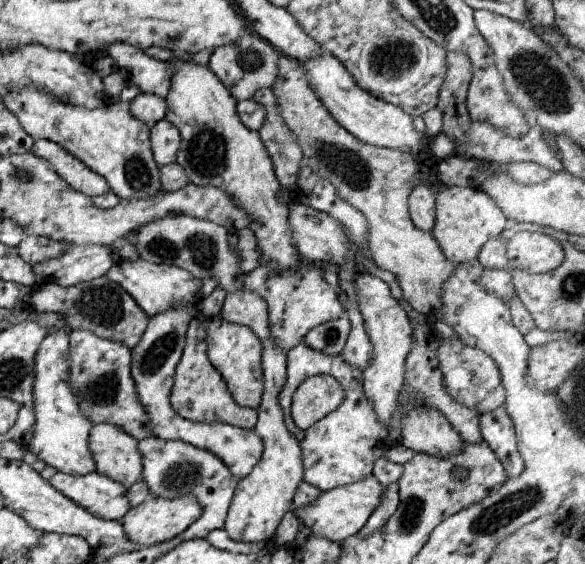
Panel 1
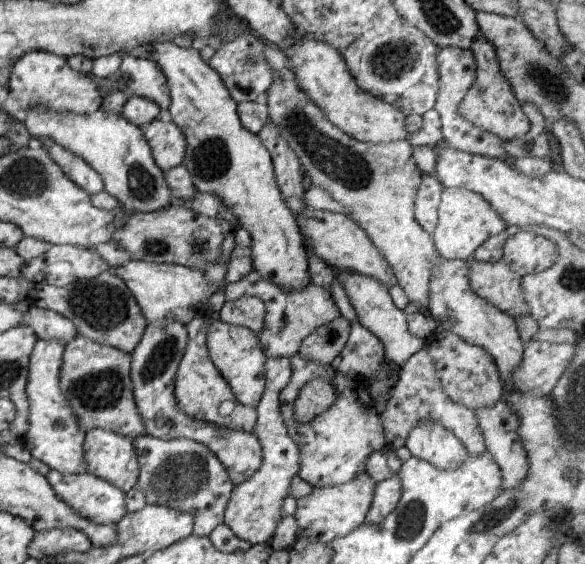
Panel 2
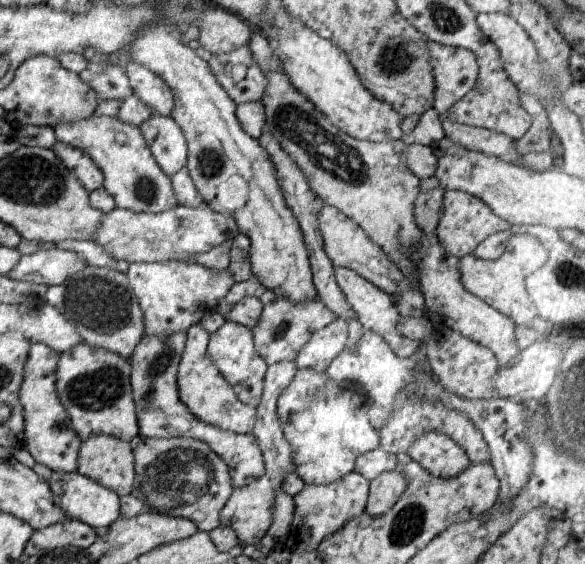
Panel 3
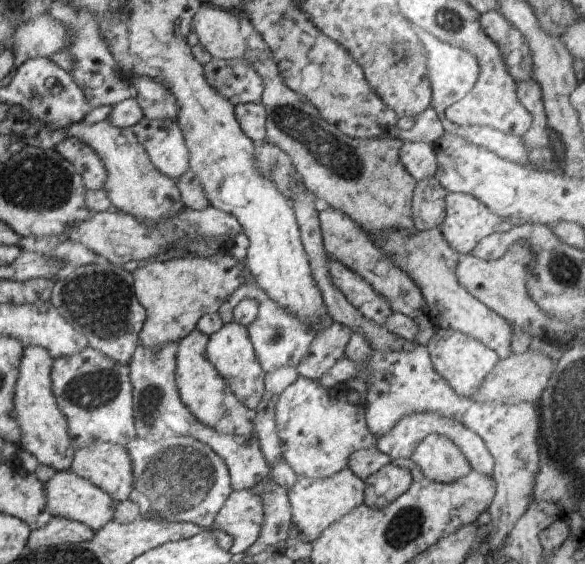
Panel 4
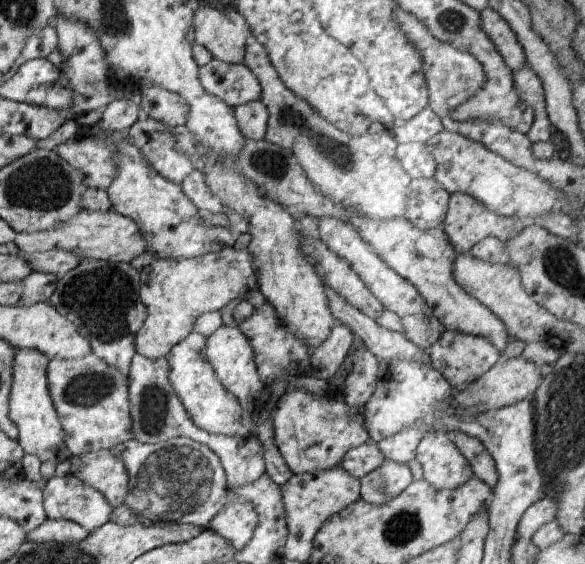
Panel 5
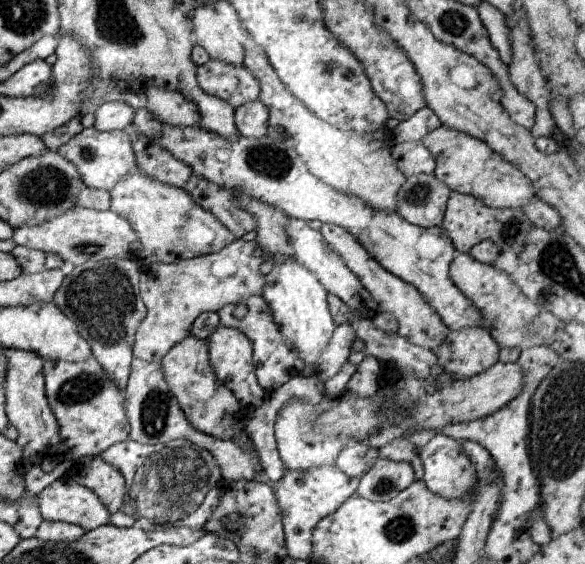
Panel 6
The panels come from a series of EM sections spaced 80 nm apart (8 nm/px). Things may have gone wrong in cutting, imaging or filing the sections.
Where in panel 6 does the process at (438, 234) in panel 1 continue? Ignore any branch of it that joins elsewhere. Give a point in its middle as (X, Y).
(468, 221)

